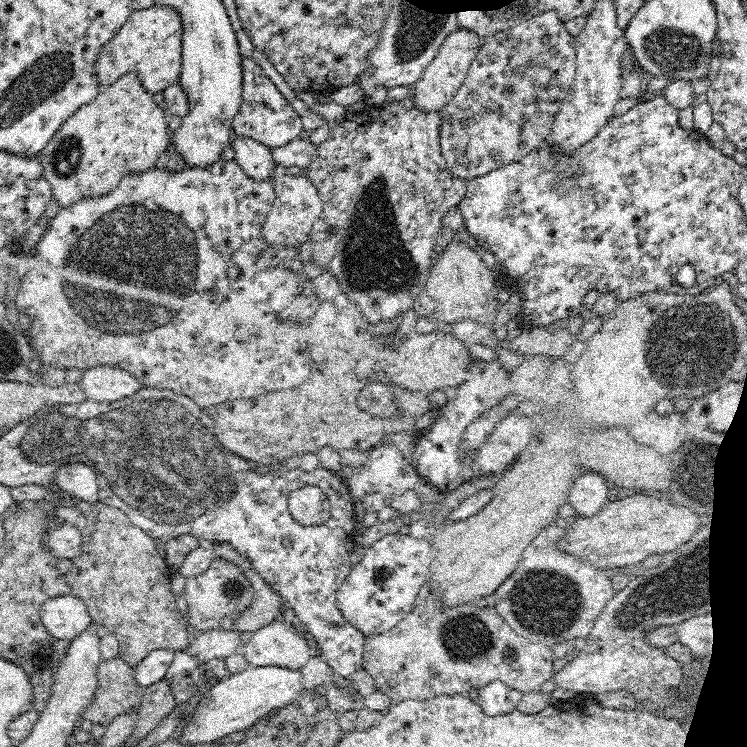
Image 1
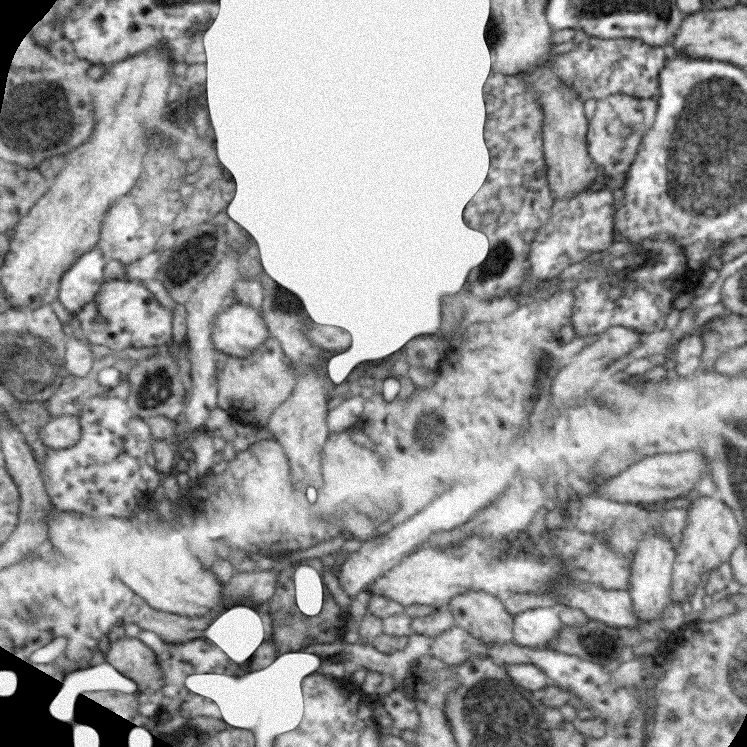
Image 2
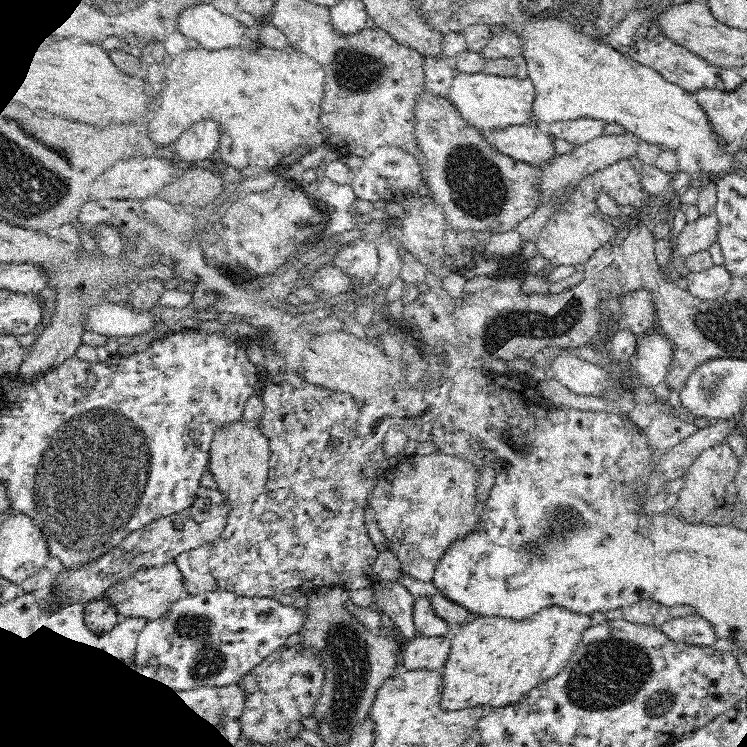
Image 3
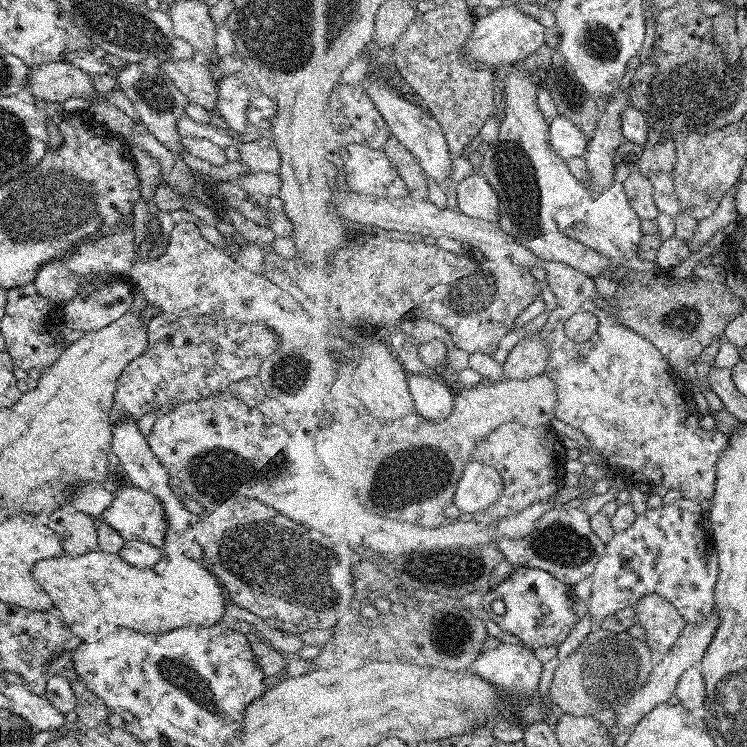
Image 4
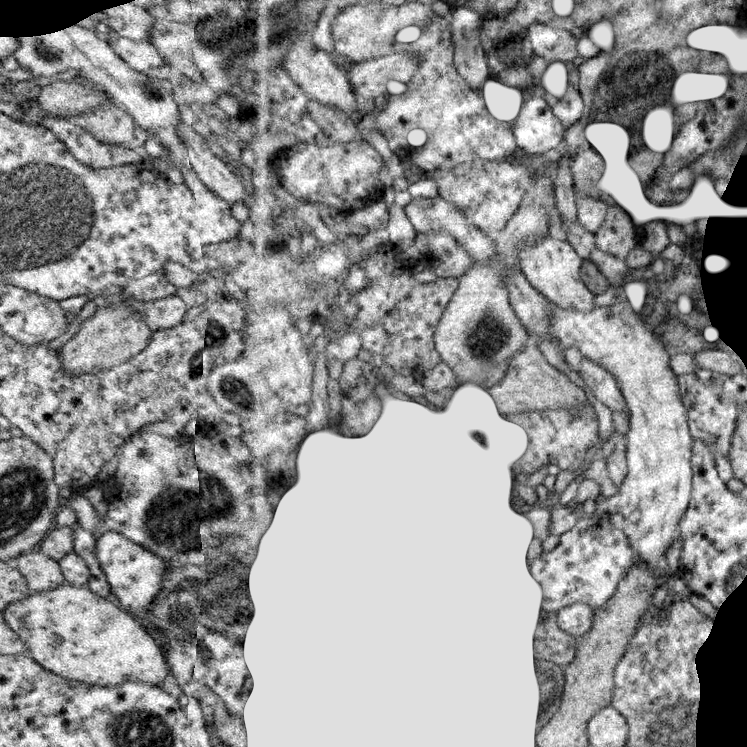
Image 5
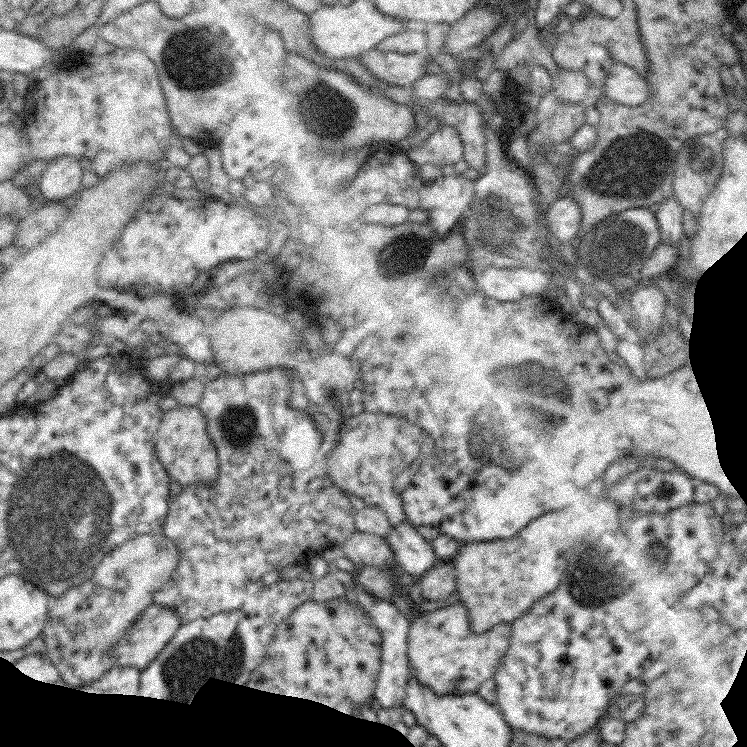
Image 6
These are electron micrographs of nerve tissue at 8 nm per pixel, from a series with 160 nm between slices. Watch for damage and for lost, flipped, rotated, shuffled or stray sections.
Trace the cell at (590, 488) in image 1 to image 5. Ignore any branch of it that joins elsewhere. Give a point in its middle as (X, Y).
(373, 79)

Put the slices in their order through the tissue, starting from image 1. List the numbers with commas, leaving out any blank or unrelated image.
1, 6, 3, 5, 2, 4

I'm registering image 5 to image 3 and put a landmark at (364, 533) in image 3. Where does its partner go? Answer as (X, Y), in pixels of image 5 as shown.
(109, 457)

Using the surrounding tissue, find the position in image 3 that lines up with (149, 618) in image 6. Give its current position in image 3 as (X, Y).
(179, 575)

